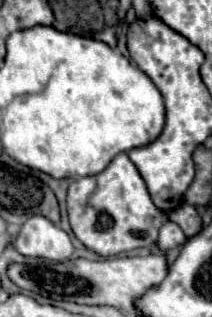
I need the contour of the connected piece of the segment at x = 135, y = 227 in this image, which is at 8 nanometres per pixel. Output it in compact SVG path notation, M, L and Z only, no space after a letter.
M118 154L100 174L78 178L68 186L68 218L74 236L104 258L154 246L160 226L168 222L168 214L154 206L140 172L126 154Z

